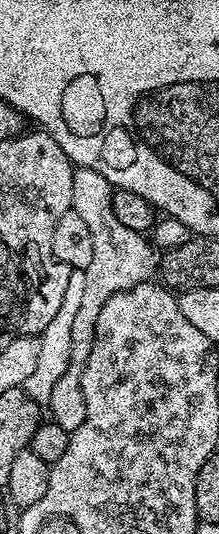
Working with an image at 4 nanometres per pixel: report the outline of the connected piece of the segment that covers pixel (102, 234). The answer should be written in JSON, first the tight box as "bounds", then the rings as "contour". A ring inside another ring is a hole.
{"bounds":[46,168,157,432],"contour":[[[86,168],[76,169],[73,176],[72,207],[85,220],[89,228],[89,236],[93,236],[93,260],[89,268],[83,271],[85,284],[78,291],[79,302],[74,303],[73,336],[71,337],[71,351],[69,362],[61,380],[53,387],[53,394],[49,396],[46,409],[51,410],[50,421],[61,424],[68,432],[76,430],[85,420],[85,402],[81,392],[81,372],[85,368],[85,360],[89,358],[89,348],[93,346],[97,315],[118,290],[128,290],[139,282],[154,279],[157,274],[157,250],[144,235],[133,232],[133,228],[125,228],[125,224],[117,221],[111,208],[113,187],[101,176],[101,172]]]}

